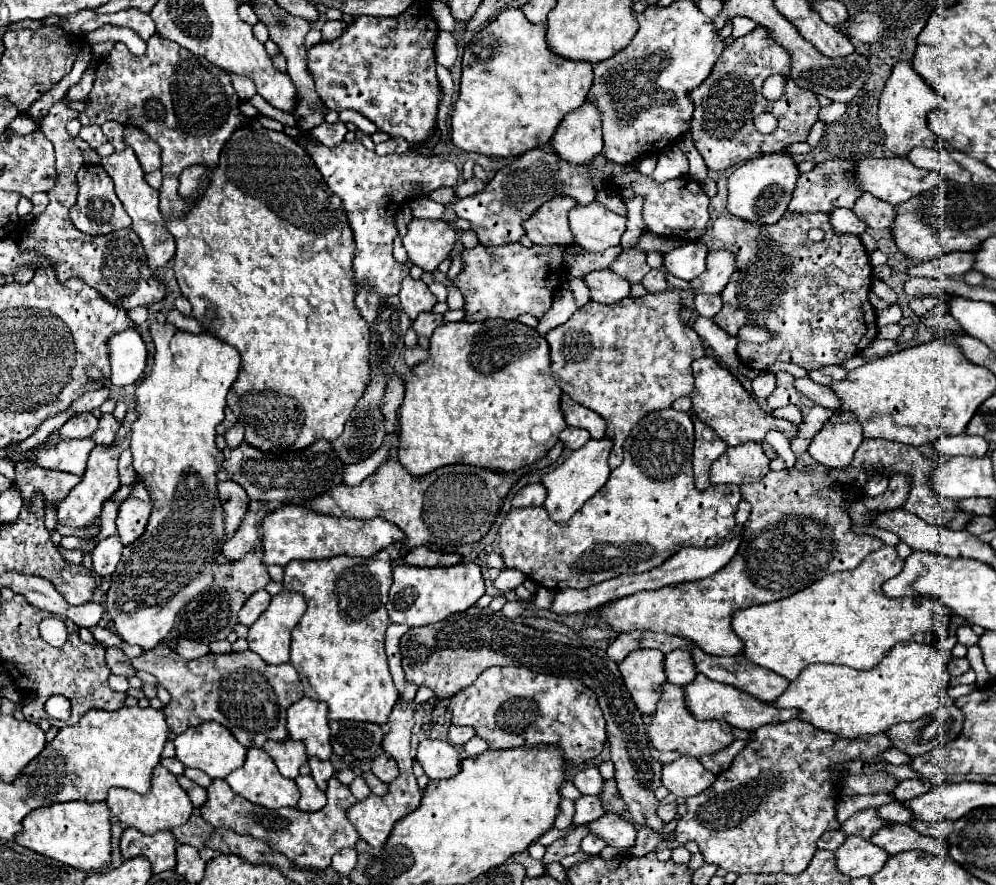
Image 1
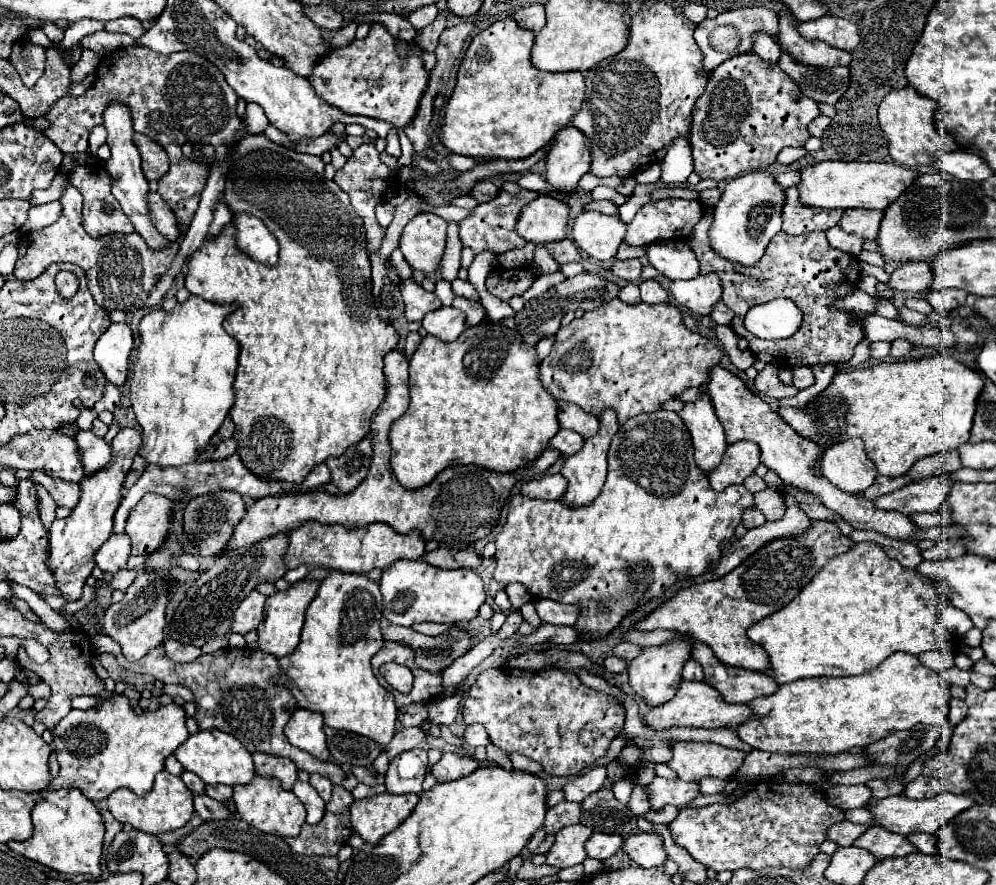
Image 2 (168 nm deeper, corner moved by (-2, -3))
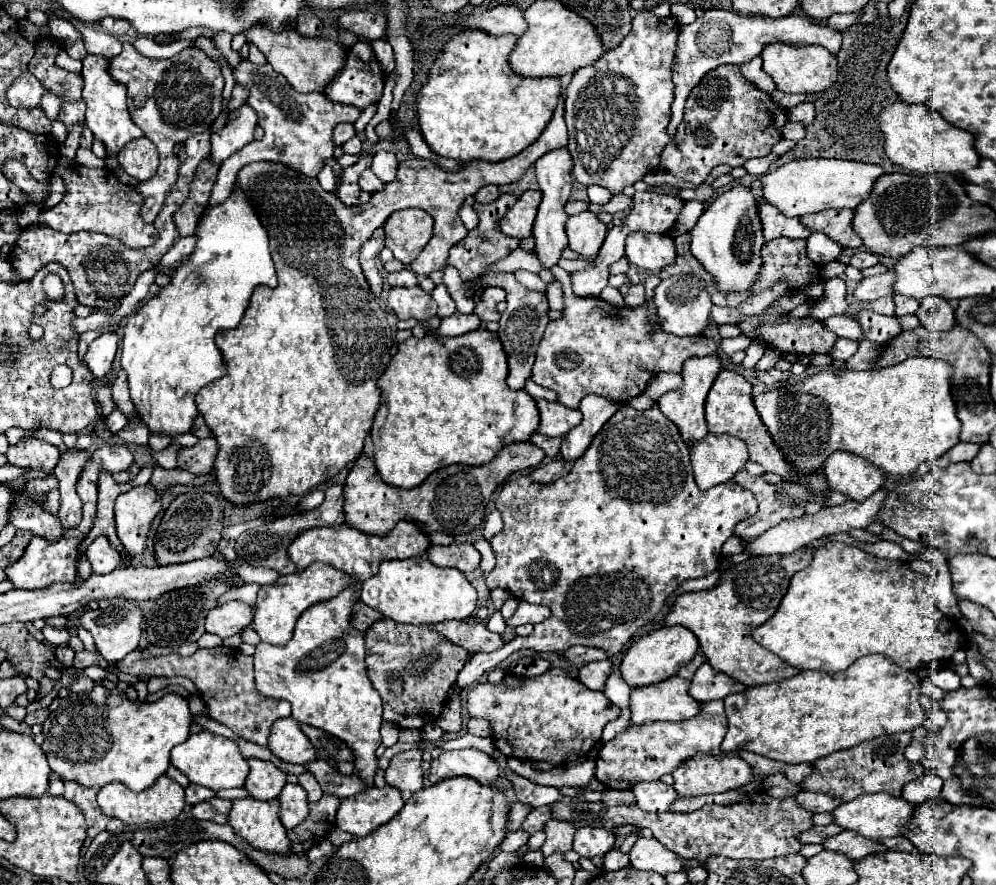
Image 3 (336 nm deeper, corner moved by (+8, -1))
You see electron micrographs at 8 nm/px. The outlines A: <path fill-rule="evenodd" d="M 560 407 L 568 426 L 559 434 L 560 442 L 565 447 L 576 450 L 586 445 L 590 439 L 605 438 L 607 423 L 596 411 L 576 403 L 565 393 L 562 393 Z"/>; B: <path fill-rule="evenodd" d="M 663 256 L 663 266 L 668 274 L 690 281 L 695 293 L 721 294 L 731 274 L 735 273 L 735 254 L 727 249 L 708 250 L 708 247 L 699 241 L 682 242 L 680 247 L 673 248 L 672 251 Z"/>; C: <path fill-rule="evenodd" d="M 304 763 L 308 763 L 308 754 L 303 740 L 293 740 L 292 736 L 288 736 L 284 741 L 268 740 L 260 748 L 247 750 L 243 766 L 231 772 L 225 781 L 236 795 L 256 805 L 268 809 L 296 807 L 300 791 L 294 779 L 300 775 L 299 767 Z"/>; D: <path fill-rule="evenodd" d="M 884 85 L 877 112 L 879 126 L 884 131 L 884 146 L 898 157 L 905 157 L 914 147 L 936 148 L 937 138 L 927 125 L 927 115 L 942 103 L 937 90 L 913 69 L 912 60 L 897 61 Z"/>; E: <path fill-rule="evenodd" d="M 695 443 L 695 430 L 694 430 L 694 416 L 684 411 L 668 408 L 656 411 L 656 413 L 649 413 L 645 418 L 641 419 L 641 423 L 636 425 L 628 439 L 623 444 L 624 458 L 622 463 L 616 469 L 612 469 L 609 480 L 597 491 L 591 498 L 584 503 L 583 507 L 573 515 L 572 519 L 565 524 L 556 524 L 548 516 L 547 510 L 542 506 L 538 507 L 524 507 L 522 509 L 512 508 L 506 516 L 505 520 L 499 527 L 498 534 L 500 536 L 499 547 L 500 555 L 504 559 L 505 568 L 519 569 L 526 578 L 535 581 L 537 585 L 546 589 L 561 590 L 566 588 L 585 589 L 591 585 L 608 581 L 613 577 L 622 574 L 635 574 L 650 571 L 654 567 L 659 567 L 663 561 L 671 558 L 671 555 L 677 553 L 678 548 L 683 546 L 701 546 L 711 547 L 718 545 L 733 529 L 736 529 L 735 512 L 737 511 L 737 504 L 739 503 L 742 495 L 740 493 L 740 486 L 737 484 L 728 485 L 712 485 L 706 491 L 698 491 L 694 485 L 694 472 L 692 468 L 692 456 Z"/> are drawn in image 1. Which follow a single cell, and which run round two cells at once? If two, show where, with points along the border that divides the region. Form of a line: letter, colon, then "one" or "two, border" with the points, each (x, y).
A: two, border (568, 426), (584, 428), (591, 438)
B: two, border (708, 250), (705, 255), (704, 270), (691, 283)
C: two, border (261, 747), (274, 762), (276, 768), (284, 776), (293, 779)
D: one
E: one

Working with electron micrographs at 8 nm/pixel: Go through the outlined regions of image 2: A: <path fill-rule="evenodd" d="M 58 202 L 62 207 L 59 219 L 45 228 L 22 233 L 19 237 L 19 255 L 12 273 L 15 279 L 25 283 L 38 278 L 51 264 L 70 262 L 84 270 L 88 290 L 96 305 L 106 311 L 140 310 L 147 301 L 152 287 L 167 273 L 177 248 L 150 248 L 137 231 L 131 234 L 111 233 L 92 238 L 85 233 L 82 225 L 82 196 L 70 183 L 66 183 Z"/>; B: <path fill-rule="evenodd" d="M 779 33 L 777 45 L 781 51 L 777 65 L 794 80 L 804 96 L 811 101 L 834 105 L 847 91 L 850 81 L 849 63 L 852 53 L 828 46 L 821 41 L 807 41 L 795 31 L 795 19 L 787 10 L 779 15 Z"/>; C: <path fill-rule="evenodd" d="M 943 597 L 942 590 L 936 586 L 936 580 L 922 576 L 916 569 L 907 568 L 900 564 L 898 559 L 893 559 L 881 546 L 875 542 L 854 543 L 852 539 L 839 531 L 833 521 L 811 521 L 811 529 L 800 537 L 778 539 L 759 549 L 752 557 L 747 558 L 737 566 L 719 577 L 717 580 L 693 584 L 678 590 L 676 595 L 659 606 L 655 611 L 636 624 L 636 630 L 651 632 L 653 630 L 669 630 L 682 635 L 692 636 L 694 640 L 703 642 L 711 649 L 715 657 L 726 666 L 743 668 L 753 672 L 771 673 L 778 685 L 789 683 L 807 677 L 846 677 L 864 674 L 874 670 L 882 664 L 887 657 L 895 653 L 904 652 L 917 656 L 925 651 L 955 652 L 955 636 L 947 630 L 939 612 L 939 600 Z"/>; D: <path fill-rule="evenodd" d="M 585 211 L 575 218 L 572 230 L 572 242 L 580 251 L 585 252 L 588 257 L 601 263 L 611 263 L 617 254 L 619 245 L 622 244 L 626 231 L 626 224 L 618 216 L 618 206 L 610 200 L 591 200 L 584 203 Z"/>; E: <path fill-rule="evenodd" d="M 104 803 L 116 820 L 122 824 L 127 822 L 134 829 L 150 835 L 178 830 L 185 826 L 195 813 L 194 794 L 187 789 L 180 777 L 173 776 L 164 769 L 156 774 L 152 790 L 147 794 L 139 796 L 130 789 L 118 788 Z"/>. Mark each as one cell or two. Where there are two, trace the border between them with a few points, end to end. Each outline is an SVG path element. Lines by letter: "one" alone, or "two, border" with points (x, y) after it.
A: one
B: two, border (781, 52), (804, 65), (848, 67)
C: two, border (854, 543), (823, 565), (790, 602), (766, 615), (746, 631), (765, 650), (772, 672)
D: two, border (585, 211), (596, 210), (605, 214), (617, 215)
E: one

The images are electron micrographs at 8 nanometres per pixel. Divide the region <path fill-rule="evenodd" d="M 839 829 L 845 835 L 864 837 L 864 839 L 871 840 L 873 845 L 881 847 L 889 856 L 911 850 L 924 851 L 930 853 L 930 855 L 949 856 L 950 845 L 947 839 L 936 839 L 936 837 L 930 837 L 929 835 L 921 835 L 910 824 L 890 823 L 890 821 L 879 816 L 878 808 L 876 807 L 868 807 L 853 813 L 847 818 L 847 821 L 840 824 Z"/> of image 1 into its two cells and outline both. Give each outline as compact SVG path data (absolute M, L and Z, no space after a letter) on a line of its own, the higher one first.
M868 807L850 815L847 821L840 824L839 829L845 835L870 840L873 838L873 834L876 834L876 831L880 831L885 825L890 825L890 821L879 816L878 808Z
M890 823L873 834L873 845L881 847L889 856L911 850L920 850L930 855L949 856L948 840L921 835L910 824Z

